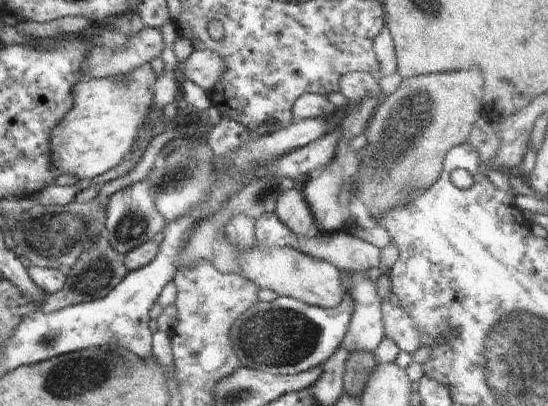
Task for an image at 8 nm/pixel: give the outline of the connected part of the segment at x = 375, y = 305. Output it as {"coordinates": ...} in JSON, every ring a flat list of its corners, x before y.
{"coordinates":[[351,273,344,292,349,293,354,302,354,310,350,316,350,323,342,340,342,345,351,352,373,352,385,337,382,322,382,302,377,295,376,284,365,273]]}

